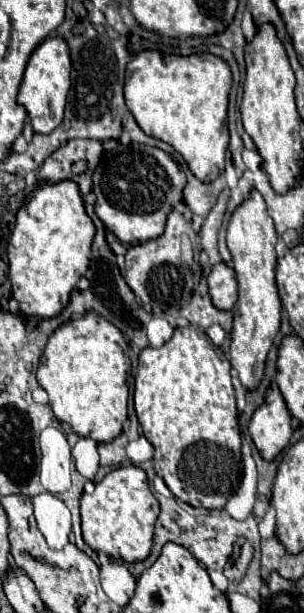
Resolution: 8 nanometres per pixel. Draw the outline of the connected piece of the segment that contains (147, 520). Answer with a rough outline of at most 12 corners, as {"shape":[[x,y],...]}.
{"shape":[[141,467],[111,471],[81,495],[95,553],[149,557],[159,501]]}

